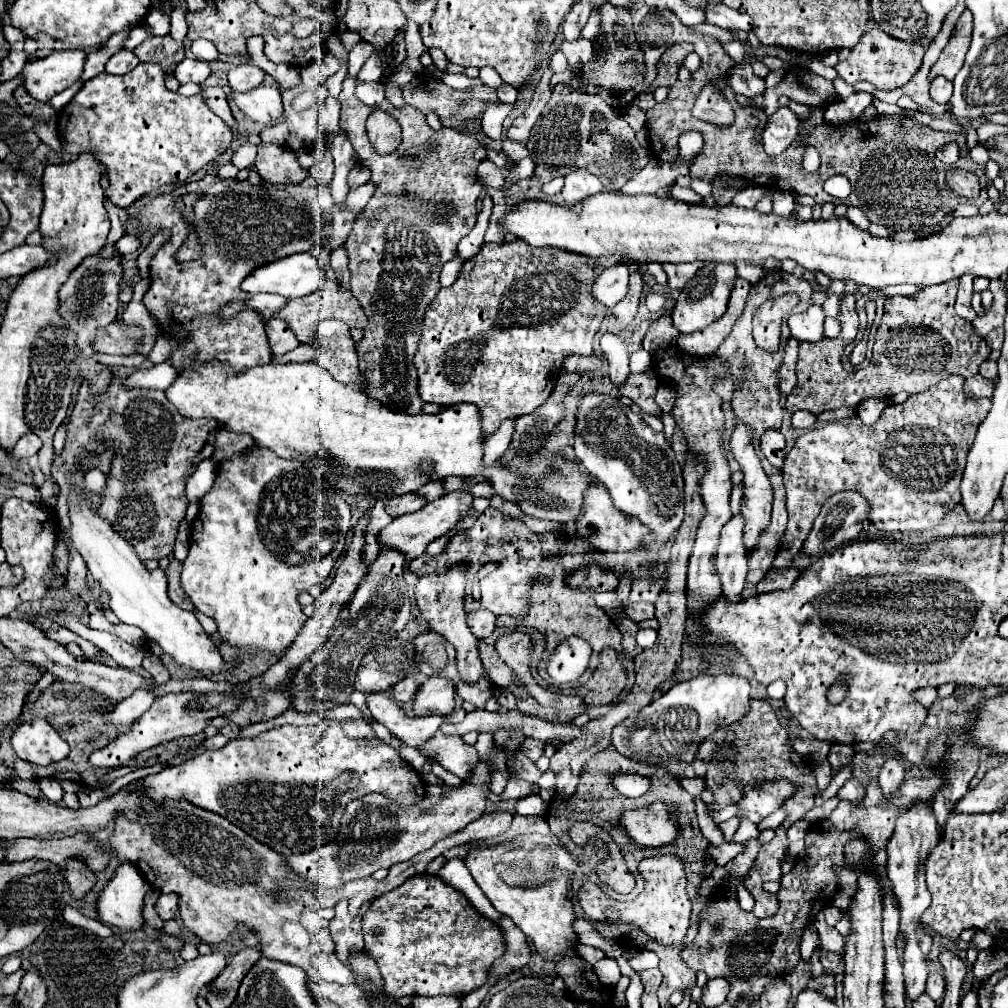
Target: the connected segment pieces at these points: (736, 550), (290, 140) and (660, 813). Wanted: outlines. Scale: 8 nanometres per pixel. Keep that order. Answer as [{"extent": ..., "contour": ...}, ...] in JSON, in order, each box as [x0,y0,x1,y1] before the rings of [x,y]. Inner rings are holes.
[{"extent":[716,512,748,600],"contour":[[[738,512],[724,524],[716,554],[718,576],[722,580],[722,594],[728,596],[730,600],[740,598],[748,574],[748,554],[742,546],[742,530],[744,516],[742,512]]]},{"extent":[260,53,339,150],"contour":[[[326,53],[320,60],[314,60],[300,67],[300,83],[296,88],[280,90],[284,102],[284,114],[274,124],[266,126],[260,132],[262,142],[272,142],[278,146],[286,146],[290,150],[316,150],[318,144],[324,144],[328,132],[320,128],[318,122],[318,104],[328,96],[326,81],[339,70],[338,59],[331,53]]]},{"extent":[622,802,678,846],"contour":[[[654,802],[650,808],[624,812],[622,824],[636,844],[642,846],[662,846],[674,840],[678,832],[676,816],[670,814],[670,806],[664,802]]]}]

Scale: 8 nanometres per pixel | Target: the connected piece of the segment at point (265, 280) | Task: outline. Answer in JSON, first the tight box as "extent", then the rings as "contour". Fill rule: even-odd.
{"extent":[242,252,326,298],"contour":[[[304,252],[260,266],[242,282],[242,290],[250,294],[272,292],[294,298],[312,294],[324,280],[326,274],[318,258],[314,258],[310,252]]]}

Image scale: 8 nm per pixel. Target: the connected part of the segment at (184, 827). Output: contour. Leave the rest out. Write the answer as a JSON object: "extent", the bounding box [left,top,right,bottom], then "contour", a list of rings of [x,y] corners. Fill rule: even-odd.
{"extent":[108,798,514,984],"contour":[[[144,798],[138,816],[138,820],[130,820],[126,814],[120,814],[114,820],[108,846],[120,862],[138,866],[152,888],[160,892],[176,892],[180,896],[180,918],[188,932],[192,932],[202,942],[222,944],[234,932],[236,922],[242,922],[244,926],[256,930],[258,938],[262,940],[264,956],[300,966],[312,980],[338,984],[352,984],[352,972],[342,966],[334,954],[328,922],[320,916],[322,908],[347,899],[354,907],[354,914],[358,915],[361,905],[368,898],[398,888],[414,874],[424,874],[426,866],[448,848],[476,840],[488,840],[488,844],[502,842],[504,832],[510,828],[514,818],[510,812],[484,814],[474,824],[468,824],[464,830],[444,838],[442,844],[436,844],[434,848],[416,854],[408,862],[394,866],[390,876],[382,882],[364,878],[348,882],[338,890],[278,892],[276,880],[288,876],[284,858],[272,852],[268,846],[256,842],[252,836],[244,834],[244,830],[238,826],[232,826],[232,822],[226,818],[192,806],[188,800],[164,800],[158,804],[150,798]]]}

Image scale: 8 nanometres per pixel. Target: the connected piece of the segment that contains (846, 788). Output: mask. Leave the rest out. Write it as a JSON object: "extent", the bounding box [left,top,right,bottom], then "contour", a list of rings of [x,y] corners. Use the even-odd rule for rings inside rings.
{"extent":[838,780,864,802],"contour":[[[846,780],[846,784],[838,792],[840,800],[850,800],[850,802],[860,802],[864,798],[864,786],[860,780]]]}

